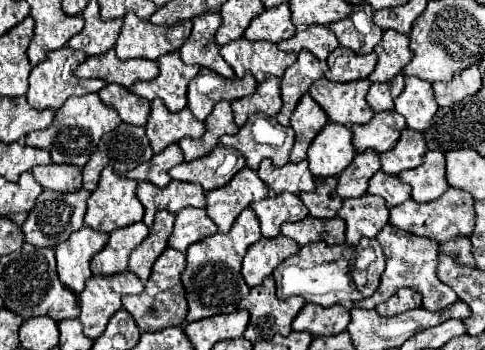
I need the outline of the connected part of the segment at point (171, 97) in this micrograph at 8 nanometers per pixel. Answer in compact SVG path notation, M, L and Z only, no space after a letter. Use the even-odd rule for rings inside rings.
M170 52L158 58L160 74L158 78L150 82L134 82L130 92L154 100L160 98L170 112L178 112L186 108L186 92L188 92L188 82L198 74L198 66L186 66L180 60L178 52Z

